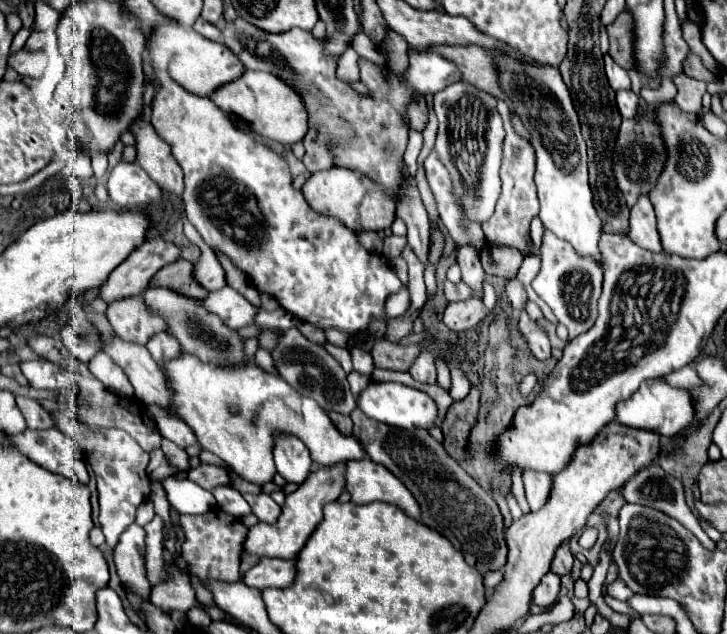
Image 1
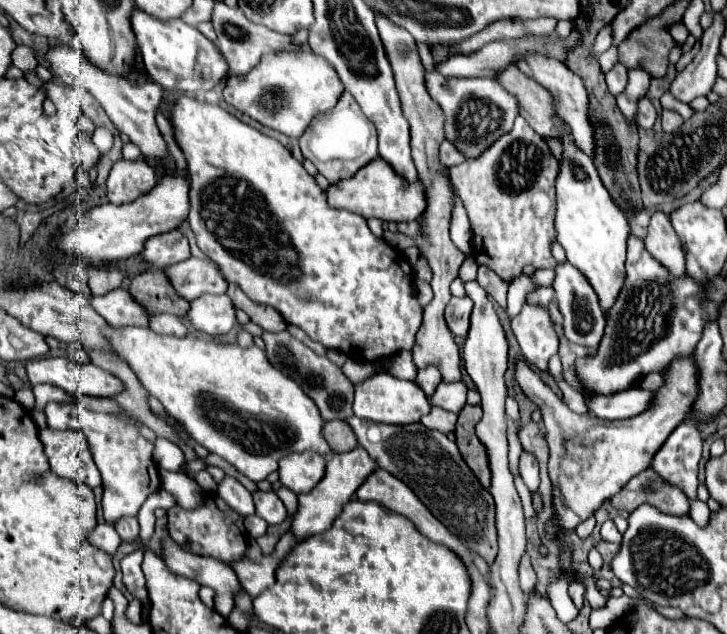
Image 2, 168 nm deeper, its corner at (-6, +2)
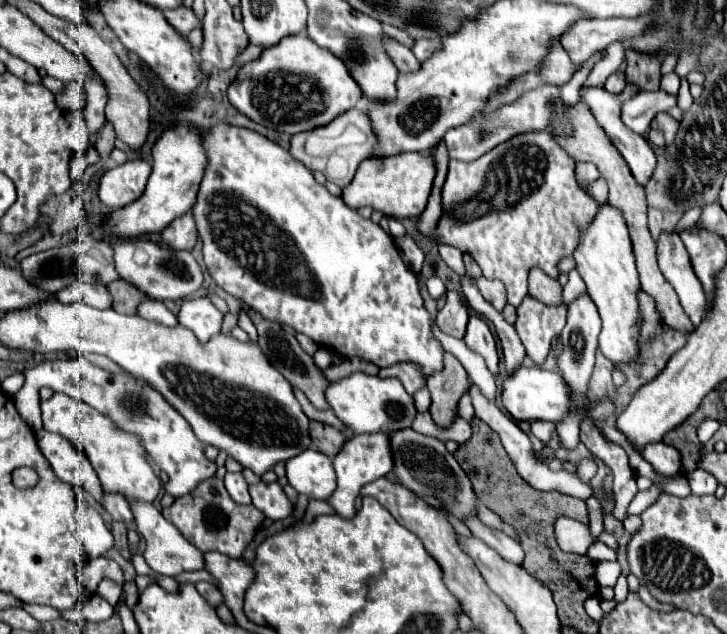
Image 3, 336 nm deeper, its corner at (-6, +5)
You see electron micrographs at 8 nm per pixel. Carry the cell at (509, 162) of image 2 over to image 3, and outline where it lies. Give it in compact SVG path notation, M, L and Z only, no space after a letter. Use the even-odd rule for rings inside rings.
M548 131L542 133L532 133L532 135L518 135L506 143L500 143L498 147L494 147L492 151L488 151L486 155L478 157L474 163L458 163L458 161L450 161L448 167L448 177L446 183L442 185L442 217L438 221L438 243L442 245L452 245L456 249L460 249L462 253L468 253L482 269L486 279L500 279L506 285L508 291L508 303L518 307L522 303L522 299L527 295L528 271L538 267L542 269L546 275L550 275L552 279L558 279L560 271L558 271L558 263L562 257L568 257L574 253L574 249L580 243L580 233L582 229L586 229L590 225L590 221L594 219L596 211L598 211L598 203L588 197L576 183L576 159L570 157L562 147L558 147L558 143L554 141L554 137Z

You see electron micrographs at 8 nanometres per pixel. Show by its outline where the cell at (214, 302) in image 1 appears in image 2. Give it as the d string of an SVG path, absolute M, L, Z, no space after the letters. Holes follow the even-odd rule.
M202 294L192 302L188 310L188 318L194 328L206 334L228 334L238 320L236 320L236 306L228 294Z

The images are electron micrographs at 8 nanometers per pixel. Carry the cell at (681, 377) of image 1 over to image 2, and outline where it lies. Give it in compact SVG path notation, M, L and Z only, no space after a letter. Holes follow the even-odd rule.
M654 372L654 374L644 376L642 382L638 382L636 386L638 386L638 388L646 388L646 390L658 390L658 388L664 386L664 382L666 382L666 378L664 378L660 372Z

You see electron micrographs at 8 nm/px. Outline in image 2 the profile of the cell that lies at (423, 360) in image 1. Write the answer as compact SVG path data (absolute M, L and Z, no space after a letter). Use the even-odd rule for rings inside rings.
M426 366L424 370L418 370L418 374L416 374L416 384L428 394L428 396L432 396L434 394L434 390L436 390L436 386L442 382L442 374L440 374L440 370L436 368L436 366Z

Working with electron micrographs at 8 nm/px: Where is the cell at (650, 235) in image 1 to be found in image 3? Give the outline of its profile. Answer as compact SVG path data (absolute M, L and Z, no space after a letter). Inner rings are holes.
M676 233L660 235L658 267L678 293L686 315L690 317L694 327L698 327L706 313L706 293L702 289L702 283L694 275L694 269L690 267L690 257L686 255L686 247L682 247L682 241Z

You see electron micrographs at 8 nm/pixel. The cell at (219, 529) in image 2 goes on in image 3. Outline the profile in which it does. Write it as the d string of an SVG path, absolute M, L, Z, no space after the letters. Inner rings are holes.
M218 477L198 483L194 493L178 497L168 509L162 509L162 515L200 551L220 551L234 559L242 557L246 545L254 539L254 533L266 519L266 515L262 515L262 511L258 511L254 505L234 503L224 487L224 481Z

